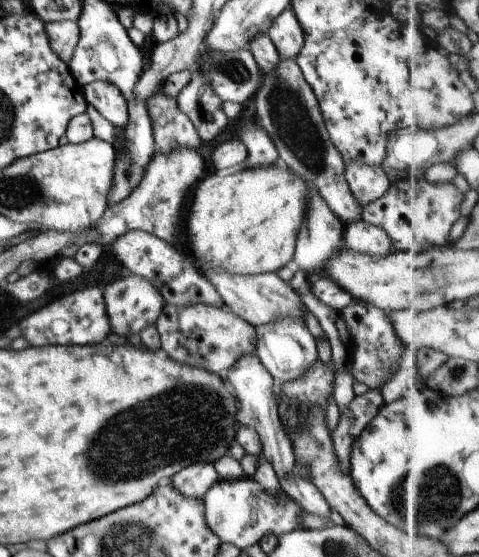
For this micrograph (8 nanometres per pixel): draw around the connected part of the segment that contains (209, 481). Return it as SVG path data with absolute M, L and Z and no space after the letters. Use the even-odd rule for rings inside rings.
M214 462L192 463L172 477L170 484L176 487L184 497L203 497L206 490L219 480Z

